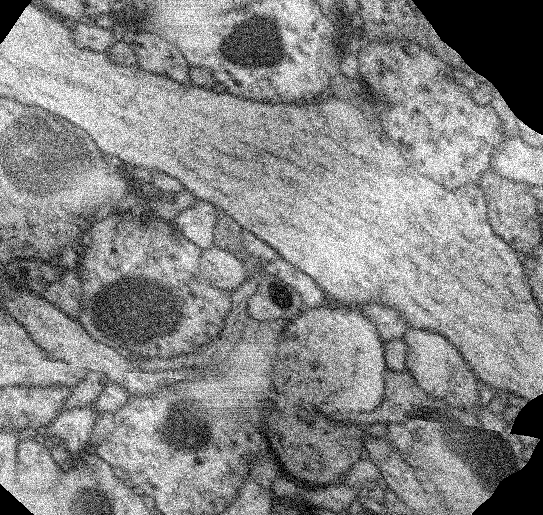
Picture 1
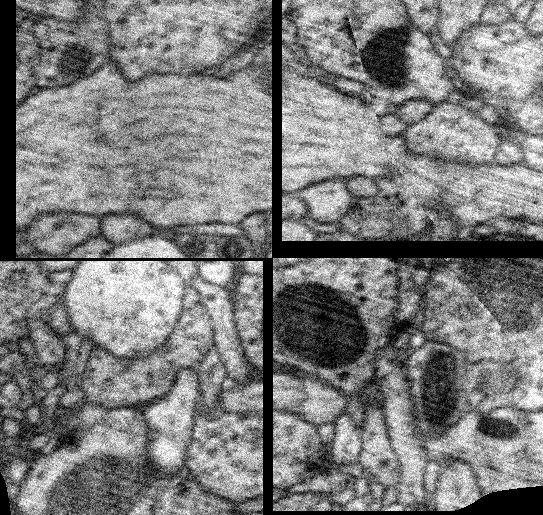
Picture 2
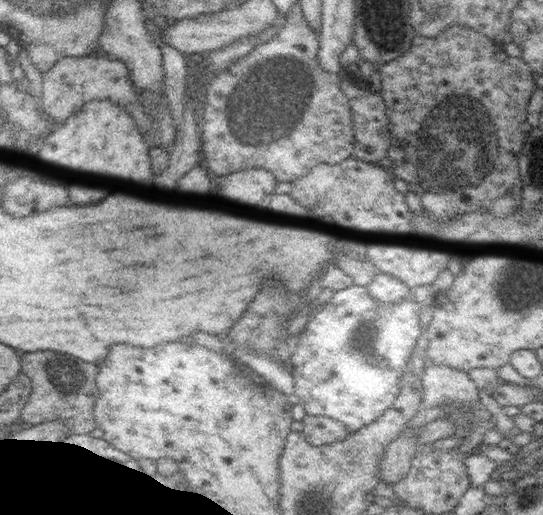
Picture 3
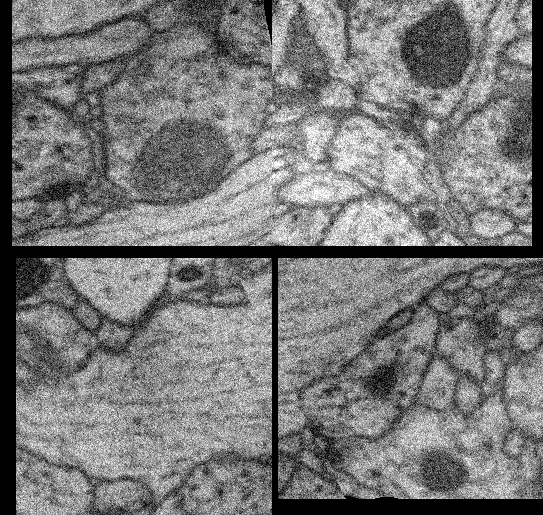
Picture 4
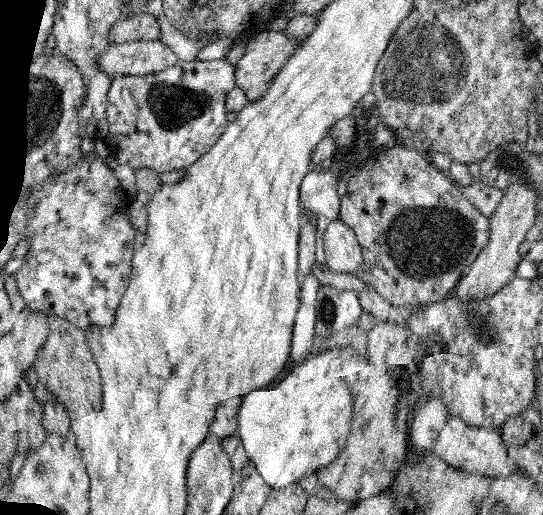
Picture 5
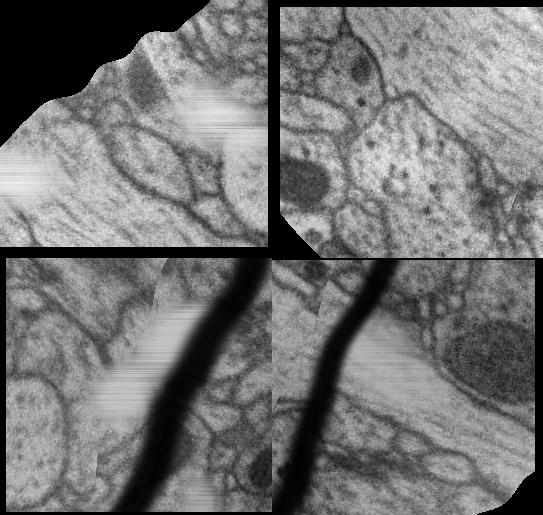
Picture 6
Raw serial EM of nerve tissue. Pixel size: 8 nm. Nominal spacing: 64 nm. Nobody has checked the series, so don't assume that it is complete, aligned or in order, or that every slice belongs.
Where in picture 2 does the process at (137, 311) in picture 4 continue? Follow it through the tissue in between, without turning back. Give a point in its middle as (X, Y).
(123, 295)

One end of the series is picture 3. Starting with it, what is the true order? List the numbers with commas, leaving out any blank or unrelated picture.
3, 2, 6, 5, 1, 4

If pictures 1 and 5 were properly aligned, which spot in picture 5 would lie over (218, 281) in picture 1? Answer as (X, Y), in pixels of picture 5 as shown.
(353, 256)

